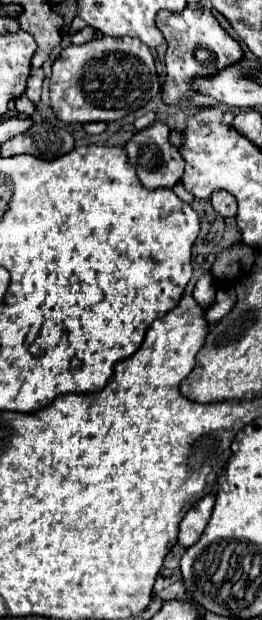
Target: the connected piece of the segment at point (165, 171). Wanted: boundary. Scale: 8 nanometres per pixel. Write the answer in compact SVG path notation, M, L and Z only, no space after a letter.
M161 122L137 132L127 144L125 144L125 150L127 150L127 158L129 162L135 166L137 170L137 176L139 180L143 182L145 188L149 190L157 190L157 188L173 188L181 176L183 176L183 156L177 152L177 148L171 146L169 142L169 128Z

